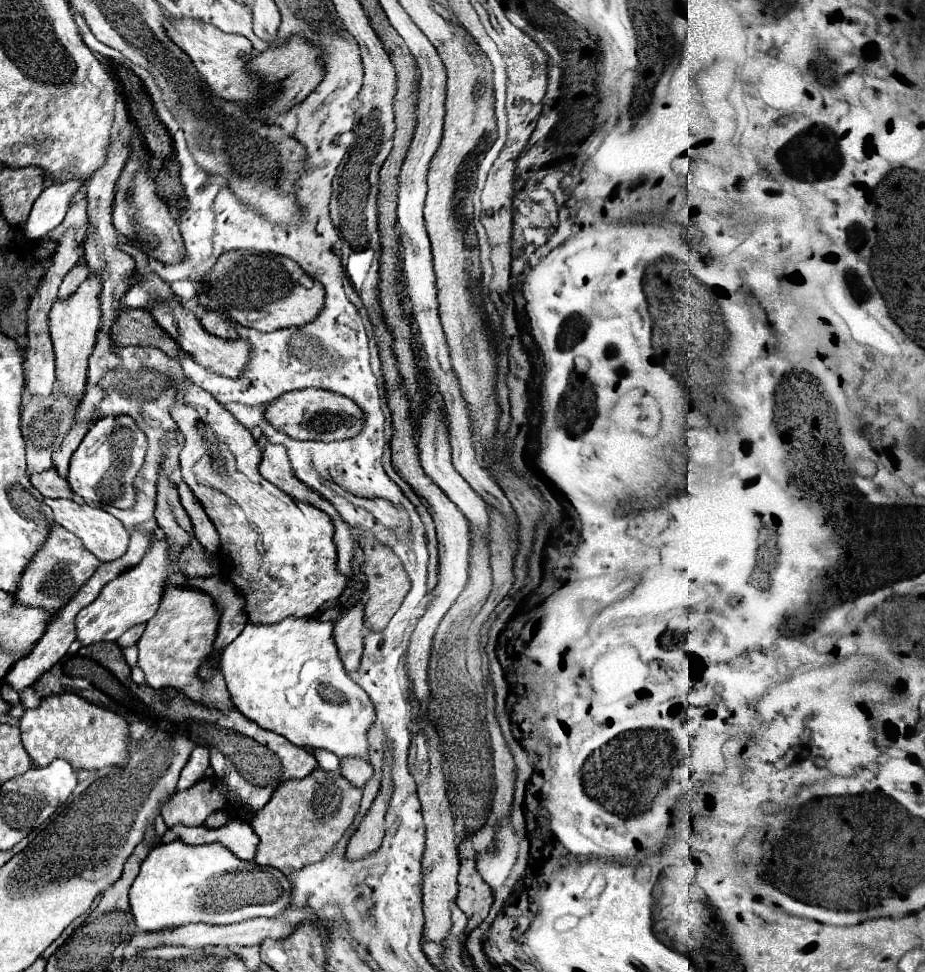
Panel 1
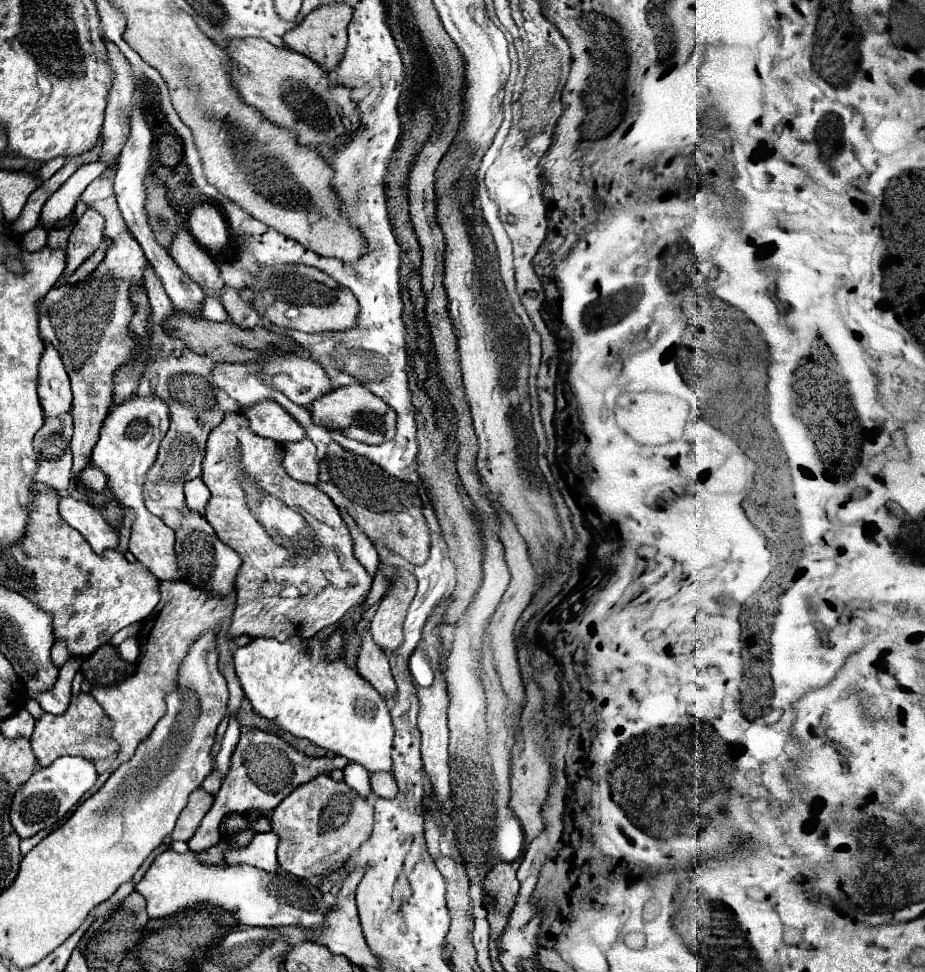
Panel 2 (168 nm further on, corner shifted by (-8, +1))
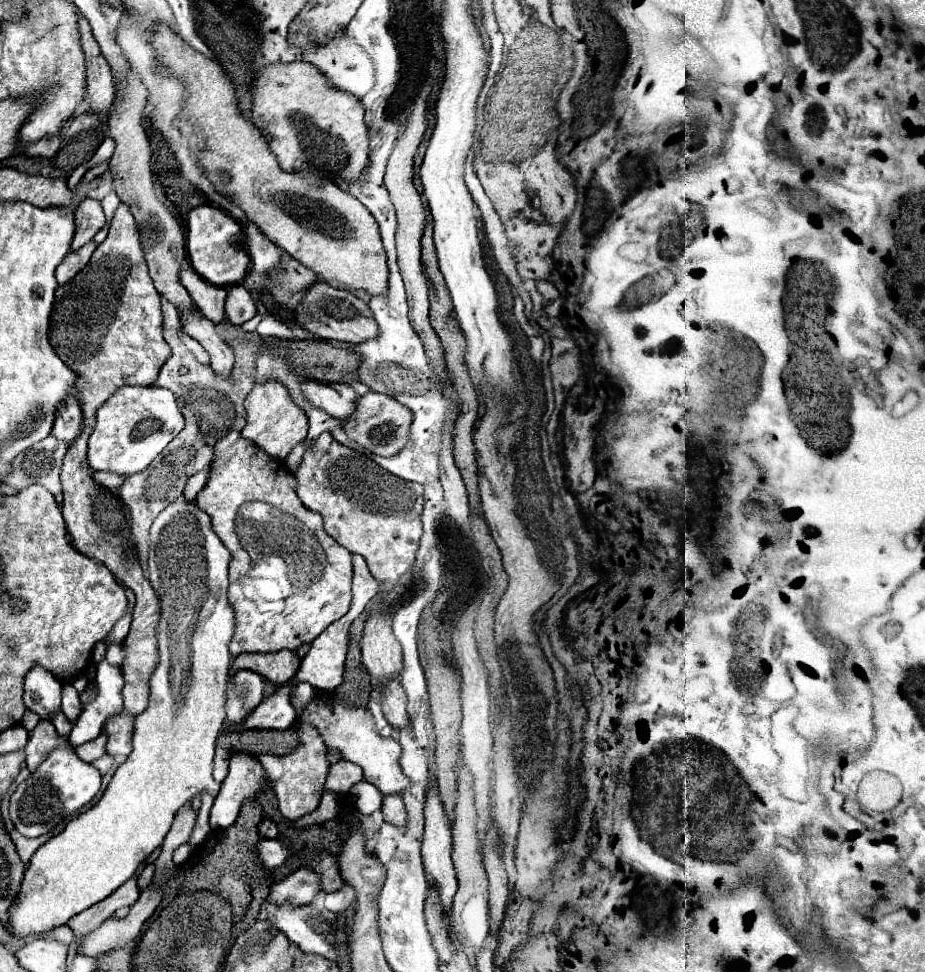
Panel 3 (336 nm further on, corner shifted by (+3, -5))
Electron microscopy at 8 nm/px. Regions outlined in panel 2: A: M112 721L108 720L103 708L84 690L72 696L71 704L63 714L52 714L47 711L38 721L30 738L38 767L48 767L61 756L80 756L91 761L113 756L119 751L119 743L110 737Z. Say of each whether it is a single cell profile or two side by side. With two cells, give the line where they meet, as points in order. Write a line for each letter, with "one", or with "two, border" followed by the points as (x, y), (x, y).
A: one

